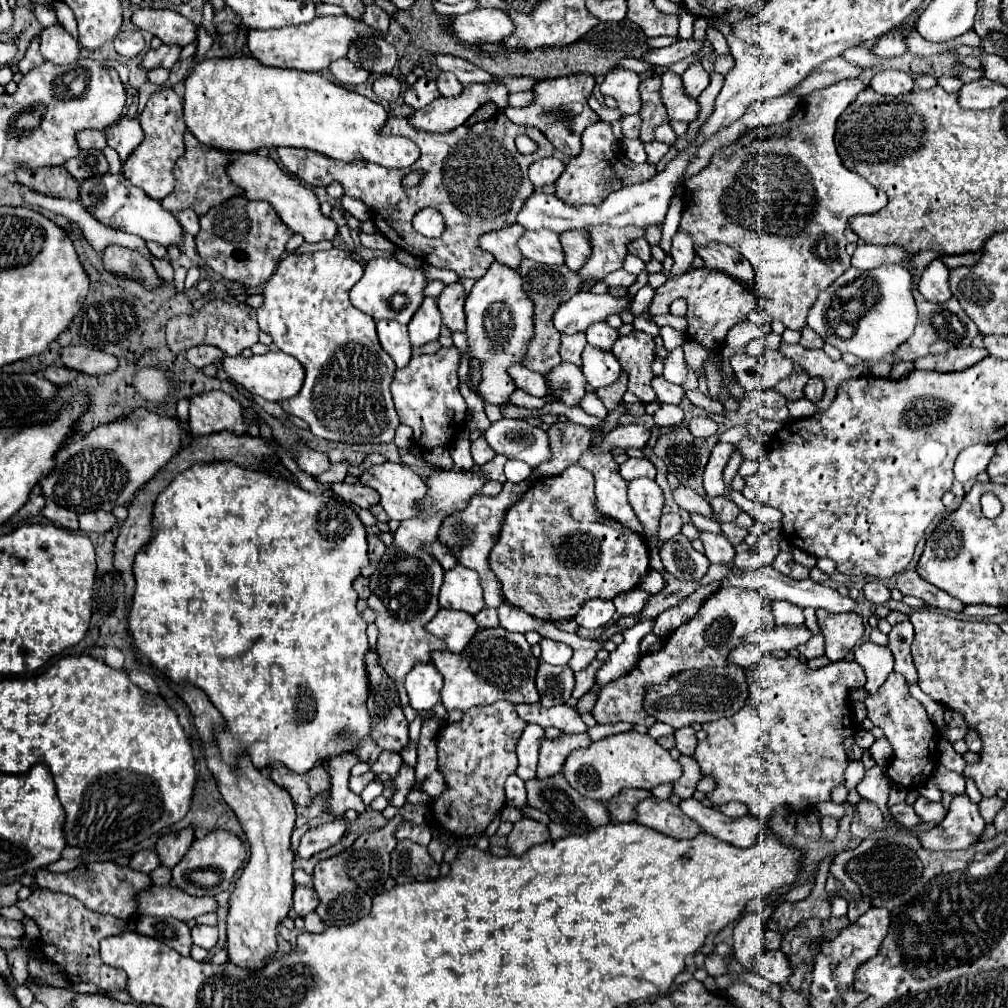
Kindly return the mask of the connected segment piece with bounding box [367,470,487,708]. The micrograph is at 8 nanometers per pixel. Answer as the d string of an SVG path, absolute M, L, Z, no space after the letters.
M441 470L429 476L427 496L419 500L419 516L399 524L399 528L393 532L393 542L387 546L375 572L369 578L371 594L367 598L367 604L377 614L377 650L381 652L383 670L387 670L387 674L395 680L401 708L409 706L409 696L405 692L407 672L417 664L431 662L433 650L447 650L443 640L427 634L425 630L425 624L439 612L437 594L443 584L443 568L431 554L423 552L423 546L437 540L437 530L443 516L455 510L463 510L463 506L467 506L467 500L477 494L485 486L485 482L485 478L475 478L461 470Z

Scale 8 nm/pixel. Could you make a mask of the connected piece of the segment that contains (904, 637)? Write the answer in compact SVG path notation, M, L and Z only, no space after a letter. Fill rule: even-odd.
M909 620L899 622L889 632L889 650L895 658L895 672L905 676L907 682L917 682L917 672L911 660L911 642L913 642L913 626Z

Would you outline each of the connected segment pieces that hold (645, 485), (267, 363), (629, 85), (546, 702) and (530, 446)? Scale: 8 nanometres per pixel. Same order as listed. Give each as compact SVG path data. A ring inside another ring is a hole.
M637 478L629 482L629 502L643 522L645 536L650 548L658 548L658 530L663 510L663 492L655 480Z
M271 350L267 354L259 354L259 356L249 356L243 358L239 356L225 356L221 362L223 372L229 376L229 380L237 382L239 386L243 386L247 392L251 392L253 396L261 396L269 402L283 402L291 396L295 396L301 390L303 378L305 378L305 370L303 366L297 362L297 358L281 352L281 350Z
M615 68L605 74L605 80L601 84L603 96L613 96L617 100L617 108L621 110L623 116L627 114L637 114L641 108L641 98L639 98L639 74L625 70L625 68Z
M541 662L537 670L537 690L541 694L541 706L551 708L565 704L571 698L575 686L575 674L569 666L551 666Z
M501 418L483 434L495 454L503 454L509 460L523 460L531 468L551 460L547 432L539 426L531 426L527 420Z

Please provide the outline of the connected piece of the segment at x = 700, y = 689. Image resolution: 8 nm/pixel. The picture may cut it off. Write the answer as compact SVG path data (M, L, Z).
M741 666L685 670L669 678L665 684L647 690L645 710L647 714L655 716L659 722L665 722L673 728L683 728L695 722L705 724L719 718L731 718L747 704L747 698L749 698L747 670Z

